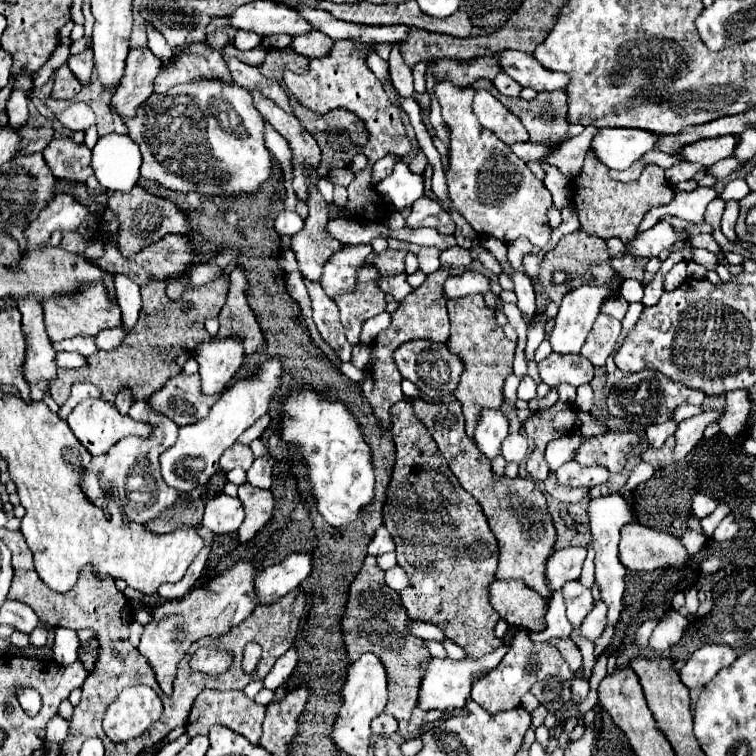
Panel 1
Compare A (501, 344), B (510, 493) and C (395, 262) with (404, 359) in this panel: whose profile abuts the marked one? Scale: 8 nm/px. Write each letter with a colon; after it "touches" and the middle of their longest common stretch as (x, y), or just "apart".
A: touches (462, 366)
B: touches (436, 400)
C: apart

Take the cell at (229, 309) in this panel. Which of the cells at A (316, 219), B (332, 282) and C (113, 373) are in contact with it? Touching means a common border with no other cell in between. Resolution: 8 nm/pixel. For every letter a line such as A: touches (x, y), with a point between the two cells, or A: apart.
A: apart
B: apart
C: touches (226, 296)

